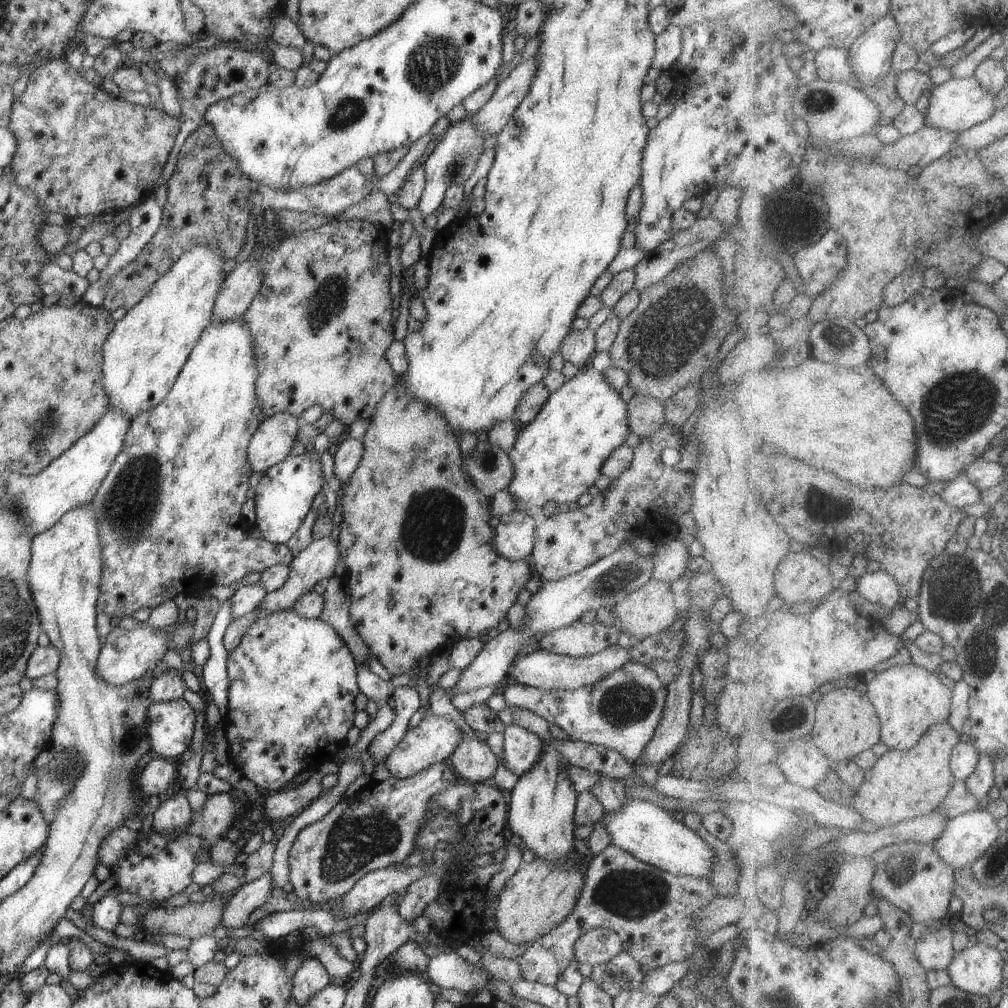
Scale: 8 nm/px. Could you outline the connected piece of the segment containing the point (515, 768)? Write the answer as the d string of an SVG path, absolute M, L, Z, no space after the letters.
M512 724L504 731L504 752L502 762L504 766L514 772L519 778L522 774L529 772L544 754L544 741L534 732Z

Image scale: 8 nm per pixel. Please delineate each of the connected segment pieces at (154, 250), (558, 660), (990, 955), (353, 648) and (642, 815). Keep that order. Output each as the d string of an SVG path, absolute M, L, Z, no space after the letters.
M204 122L189 134L180 149L175 171L167 182L167 202L160 228L140 254L105 284L102 307L110 312L117 308L131 309L150 292L155 280L196 245L208 245L225 260L237 257L251 224L248 220L253 208L249 201L250 182L240 172L237 161L224 152L210 125Z
M623 642L613 646L608 646L603 652L592 654L588 657L566 657L557 653L546 652L546 650L536 650L532 654L520 656L512 668L508 677L514 678L516 682L528 687L552 690L576 689L582 686L588 686L602 680L610 672L622 668L626 662L630 662L630 648L627 648Z
M976 938L975 942L964 952L957 952L949 972L952 974L955 986L961 990L981 996L992 996L998 988L1003 988L1004 980L1006 980L1004 970L1006 970L1004 954L998 948L985 944Z
M335 575L327 579L327 587L323 594L324 609L320 614L320 620L330 624L340 638L346 644L349 652L352 652L354 661L357 664L368 665L370 656L370 648L364 644L364 640L360 638L356 626L352 624L350 617L350 598L348 598L347 589L344 588L341 577Z
M629 798L622 810L612 814L606 812L602 824L606 826L612 844L632 854L636 860L674 875L708 879L716 858L714 850L696 832L672 818L670 813L656 803Z

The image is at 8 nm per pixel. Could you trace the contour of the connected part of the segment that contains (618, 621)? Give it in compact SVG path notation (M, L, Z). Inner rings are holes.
M651 578L644 586L634 590L625 600L620 600L616 604L615 628L624 638L636 636L639 639L666 631L677 618L678 610L674 606L674 596L670 583Z

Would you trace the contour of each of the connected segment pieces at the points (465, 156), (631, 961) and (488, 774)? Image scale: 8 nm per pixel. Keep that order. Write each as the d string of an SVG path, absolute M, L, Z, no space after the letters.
M468 117L468 119L461 120L456 124L451 124L442 134L442 137L432 144L432 148L423 158L422 164L426 182L420 200L415 206L423 219L428 214L436 213L442 209L441 204L449 186L464 185L466 180L472 176L477 160L484 153L485 139L486 137L475 129Z
M622 951L610 962L593 967L590 980L594 980L601 990L614 998L623 991L643 988L644 978L652 971L644 970L636 958Z
M477 737L463 739L448 763L460 780L472 784L491 783L498 768L496 754Z

